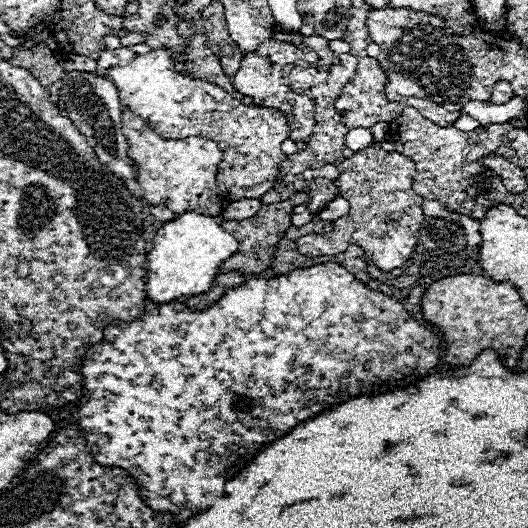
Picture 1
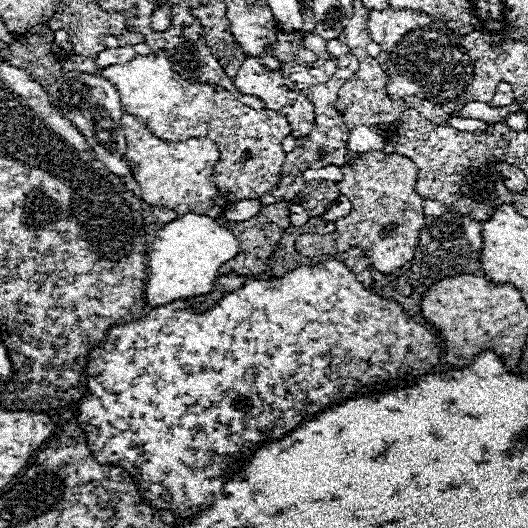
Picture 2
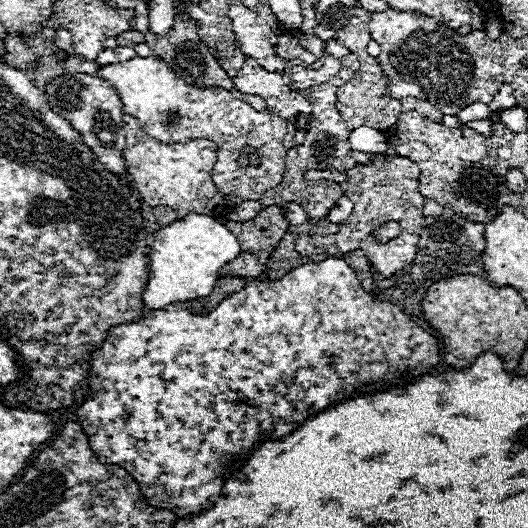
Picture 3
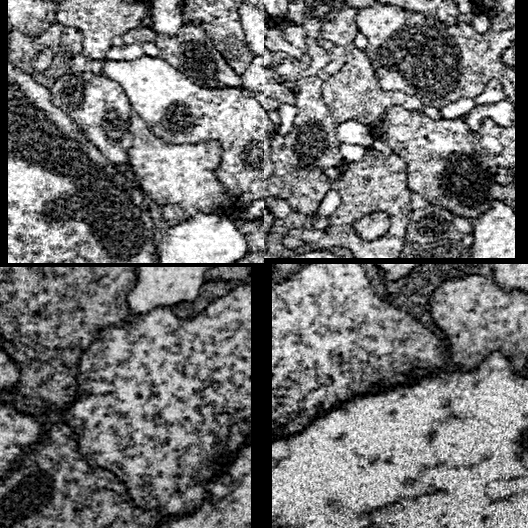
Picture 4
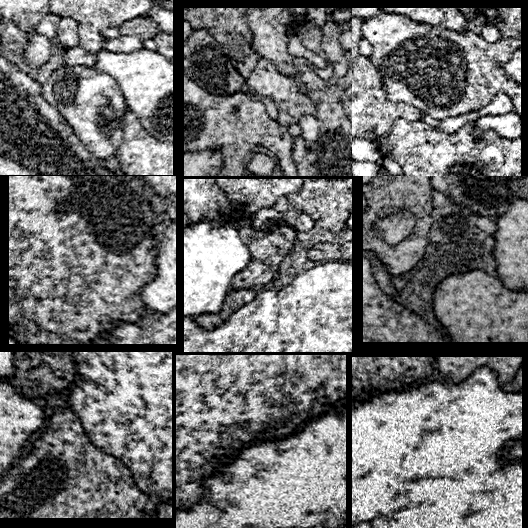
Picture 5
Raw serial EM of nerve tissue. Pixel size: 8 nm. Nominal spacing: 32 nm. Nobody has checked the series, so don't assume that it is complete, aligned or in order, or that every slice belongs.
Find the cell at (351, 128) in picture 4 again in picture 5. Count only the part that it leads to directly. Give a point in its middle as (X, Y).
(359, 151)

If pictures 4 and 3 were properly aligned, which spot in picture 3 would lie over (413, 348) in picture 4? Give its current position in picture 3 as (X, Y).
(405, 348)

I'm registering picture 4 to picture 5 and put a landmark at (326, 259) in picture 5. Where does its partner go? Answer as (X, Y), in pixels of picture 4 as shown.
(304, 247)

